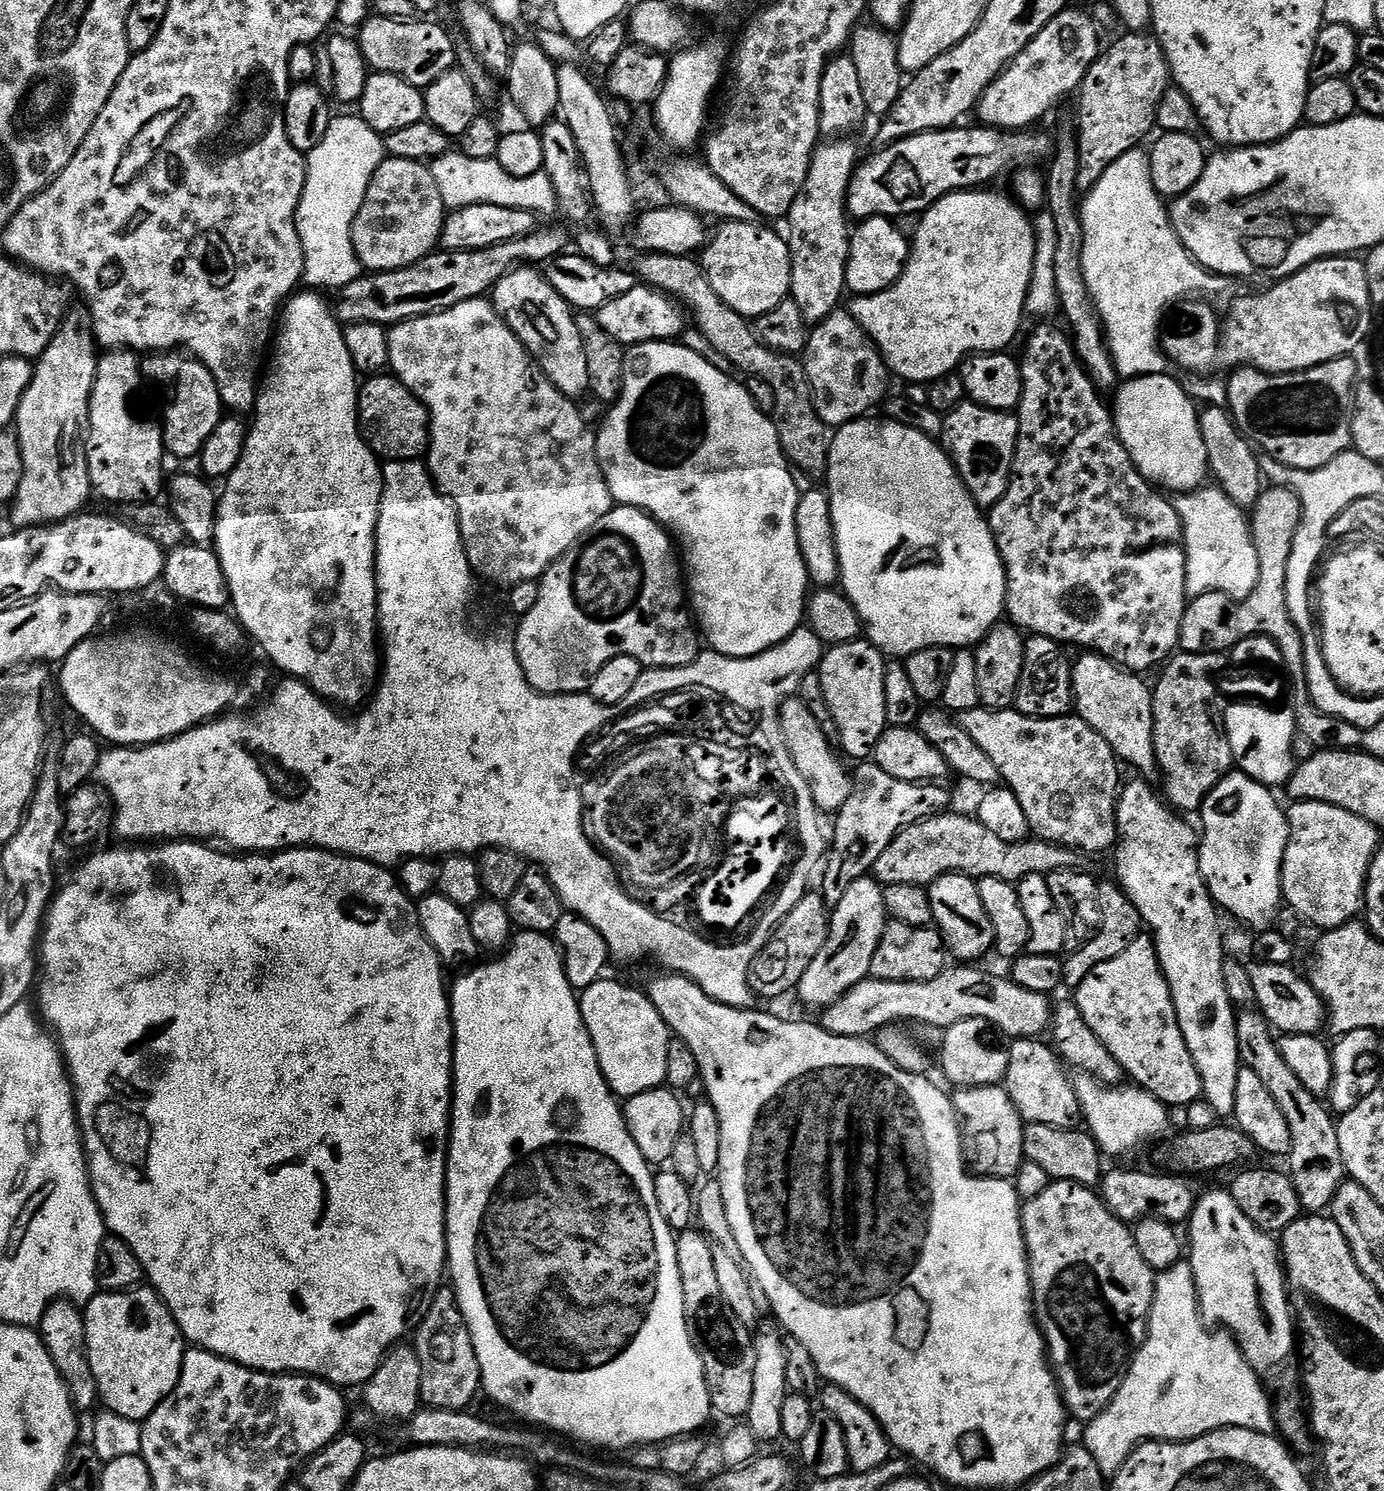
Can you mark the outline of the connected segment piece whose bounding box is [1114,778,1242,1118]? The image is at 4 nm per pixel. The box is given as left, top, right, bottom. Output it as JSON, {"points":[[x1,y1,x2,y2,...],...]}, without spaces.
{"points":[[1140,778,1135,779,1129,784,1127,781,1121,787,1116,801,1118,839,1114,845,1117,876,1115,879,1130,898,1130,902,1134,902,1134,906,1140,912,1140,919,1146,925,1156,946,1158,962,1174,998,1178,1026,1182,1026,1186,1046,1190,1046,1190,1058,1194,1058,1194,1066,1198,1066,1198,1074,1202,1078,1202,1099,1211,1106,1217,1117,1228,1118,1234,1110,1234,1090,1238,1090,1238,1074,1242,1065,1236,1033,1238,1012,1227,996,1225,983,1222,982,1222,966,1226,952,1224,940,1220,937,1220,920,1216,917,1218,905,1208,892,1208,886,1200,873,1197,833,1192,833,1192,828,1184,821,1187,819,1183,815,1173,811,1157,793,1157,797,1152,793,1152,788,1148,785,1151,783]]}

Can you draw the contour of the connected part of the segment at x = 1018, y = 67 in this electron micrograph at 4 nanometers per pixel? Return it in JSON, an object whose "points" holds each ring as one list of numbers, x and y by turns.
{"points":[[1065,10,1046,22,1046,26,1035,36,1015,58,1006,65,1000,77,992,83,980,96,980,102,974,109,974,116,977,116,981,125,1001,130,1028,130,1036,124,1059,100,1064,100,1068,95,1075,93,1080,84,1086,78,1090,66,1099,58,1102,51,1100,37,1102,32,1096,28,1095,23,1087,11,1072,12]]}

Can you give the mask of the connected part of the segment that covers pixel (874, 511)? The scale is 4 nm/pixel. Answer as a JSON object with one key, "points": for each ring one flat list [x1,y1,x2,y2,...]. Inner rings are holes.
{"points":[[861,418,845,424,840,432,831,437,832,449,828,455,828,475,826,491,828,501,832,503,832,521,840,559,840,584,848,601,856,607,862,621,863,631,875,648,879,648,888,658,903,658,918,650,930,646,942,646,953,650,968,650,980,643,990,629,1001,623,1005,615,1004,599,1008,593,1008,575,1004,573,1004,563,1000,551,996,549,996,539,988,527,985,513,972,501,972,495,966,491,963,482,956,474,947,451,933,437,924,436,918,430,910,430,887,418,872,420]]}

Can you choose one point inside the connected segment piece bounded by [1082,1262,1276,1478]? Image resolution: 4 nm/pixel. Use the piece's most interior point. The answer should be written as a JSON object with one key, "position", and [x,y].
{"position":[1184,1382]}

